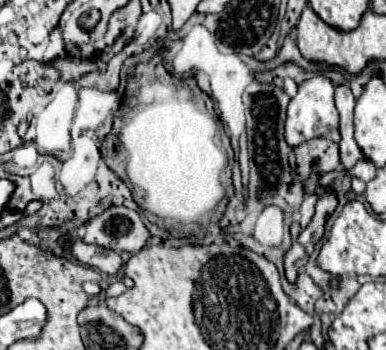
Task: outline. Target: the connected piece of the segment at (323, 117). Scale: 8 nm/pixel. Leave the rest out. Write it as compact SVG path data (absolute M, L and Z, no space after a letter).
M314 76L298 86L298 94L288 104L286 118L286 142L288 146L300 146L306 140L326 136L330 130L338 128L338 110L334 106L334 86L324 76Z

